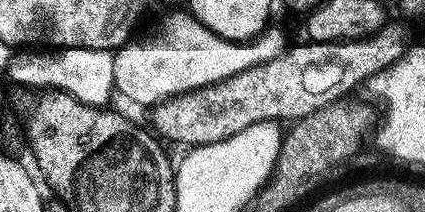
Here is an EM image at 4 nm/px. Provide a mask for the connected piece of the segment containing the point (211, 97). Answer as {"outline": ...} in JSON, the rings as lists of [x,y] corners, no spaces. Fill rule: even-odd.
{"outline":[[[388,24],[377,34],[353,42],[305,45],[287,49],[276,60],[234,76],[232,80],[161,102],[152,110],[157,137],[185,148],[197,148],[240,136],[240,132],[256,124],[301,122],[303,118],[339,105],[349,99],[346,97],[357,86],[365,87],[370,77],[392,68],[404,56],[408,39],[404,27]]]}

